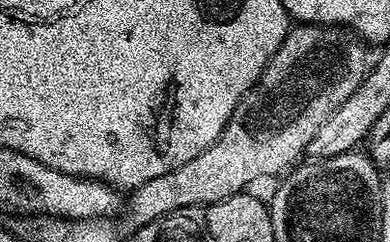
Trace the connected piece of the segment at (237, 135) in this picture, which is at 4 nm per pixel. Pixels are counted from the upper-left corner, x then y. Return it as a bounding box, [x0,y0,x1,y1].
[129,23,370,226]

